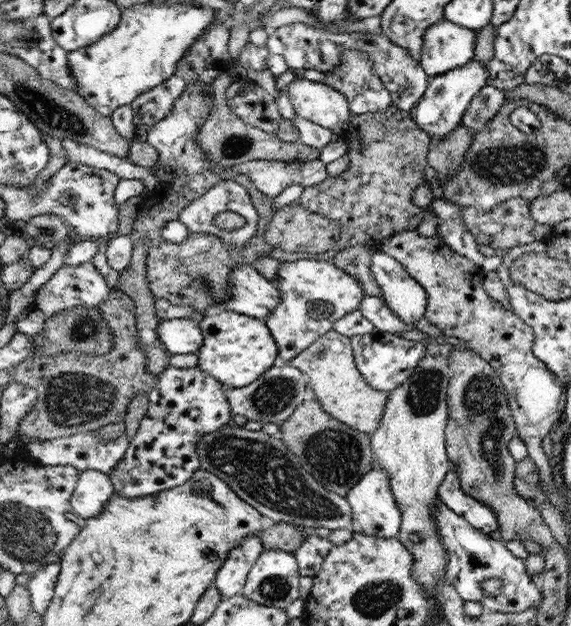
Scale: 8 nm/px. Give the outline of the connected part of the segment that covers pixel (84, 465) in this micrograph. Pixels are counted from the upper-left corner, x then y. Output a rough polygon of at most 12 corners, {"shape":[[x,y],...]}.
{"shape":[[81,432],[27,446],[46,466],[109,475],[125,455],[126,433],[103,441]]}

